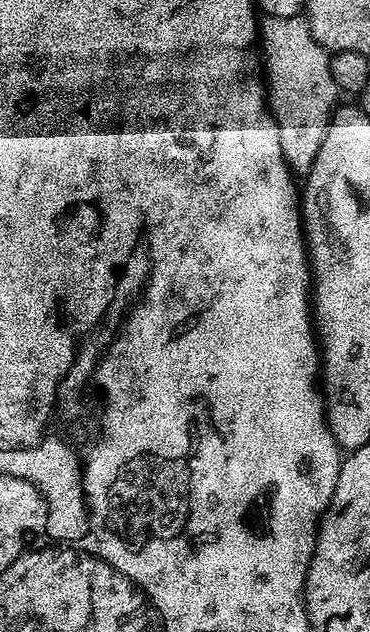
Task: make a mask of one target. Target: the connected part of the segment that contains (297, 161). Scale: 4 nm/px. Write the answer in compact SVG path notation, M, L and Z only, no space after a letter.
M272 16L263 17L260 22L260 58L264 63L264 85L268 91L268 105L271 114L278 121L286 163L295 175L305 176L310 173L312 164L316 164L316 152L320 152L320 144L324 144L324 136L336 110L334 101L340 98L336 80L332 80L330 54L312 36L310 23L305 17Z

